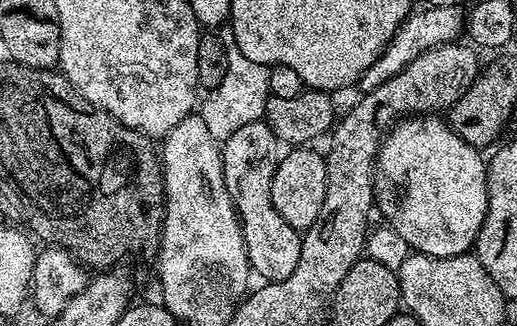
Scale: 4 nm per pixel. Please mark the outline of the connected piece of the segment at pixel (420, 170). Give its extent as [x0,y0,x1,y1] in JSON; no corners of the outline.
[375,114,489,258]

